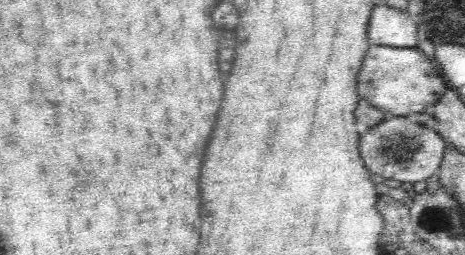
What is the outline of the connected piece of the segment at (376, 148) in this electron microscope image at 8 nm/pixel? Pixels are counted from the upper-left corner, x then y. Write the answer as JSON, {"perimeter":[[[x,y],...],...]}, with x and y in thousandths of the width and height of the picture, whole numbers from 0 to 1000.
{"perimeter":[[[832,447],[822,482],[791,506],[791,518],[774,537],[772,596],[798,686],[890,725],[944,678],[944,639],[951,635],[959,565],[933,506],[916,506],[916,490],[903,486],[897,455]]]}

